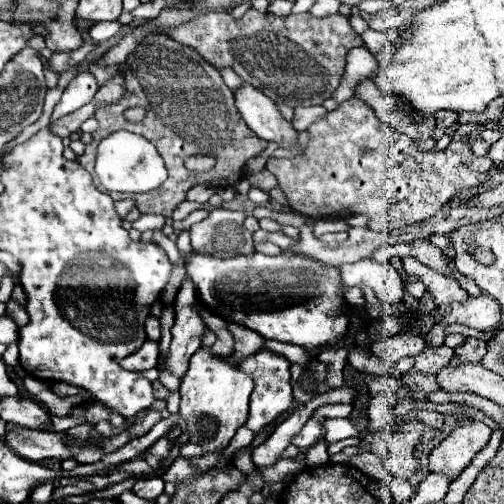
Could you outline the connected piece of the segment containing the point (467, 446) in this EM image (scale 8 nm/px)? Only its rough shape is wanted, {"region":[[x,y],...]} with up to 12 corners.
{"region":[[460,422],[432,450],[428,470],[456,480],[488,444],[484,422]]}

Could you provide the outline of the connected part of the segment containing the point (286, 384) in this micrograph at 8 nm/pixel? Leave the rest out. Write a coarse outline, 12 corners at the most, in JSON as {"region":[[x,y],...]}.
{"region":[[264,348],[238,368],[254,380],[254,432],[294,404],[290,362]]}

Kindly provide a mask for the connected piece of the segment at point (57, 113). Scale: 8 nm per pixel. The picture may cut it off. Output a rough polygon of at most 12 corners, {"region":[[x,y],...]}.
{"region":[[88,70],[68,84],[52,122],[88,104],[98,92]]}

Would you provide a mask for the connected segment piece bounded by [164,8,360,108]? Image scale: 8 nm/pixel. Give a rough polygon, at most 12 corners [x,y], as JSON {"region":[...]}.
{"region":[[250,8],[164,32],[274,102],[322,104],[360,36]]}

